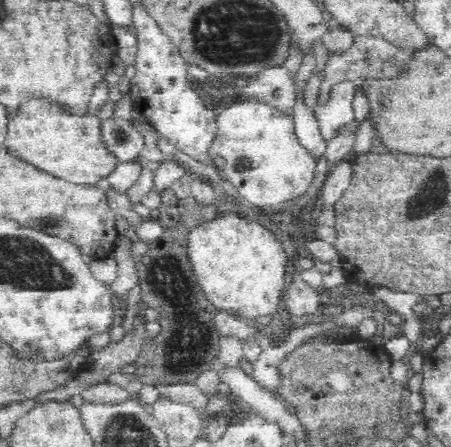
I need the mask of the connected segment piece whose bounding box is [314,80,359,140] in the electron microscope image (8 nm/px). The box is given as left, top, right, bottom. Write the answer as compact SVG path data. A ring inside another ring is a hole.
M346 80L334 86L330 100L325 105L315 105L314 116L320 122L322 136L330 140L332 136L355 118L353 100L359 82Z

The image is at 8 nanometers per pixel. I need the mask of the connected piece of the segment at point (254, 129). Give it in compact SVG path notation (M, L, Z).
M251 97L250 100L245 98L234 100L216 116L216 132L208 148L208 157L213 160L216 156L222 156L226 160L221 173L233 184L238 196L261 208L280 205L285 201L304 196L310 190L310 184L316 172L314 156L296 138L293 115L287 114L285 110L280 110L264 100Z

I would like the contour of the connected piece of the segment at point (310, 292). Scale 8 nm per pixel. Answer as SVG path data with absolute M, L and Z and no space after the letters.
M300 269L293 274L292 284L287 288L287 300L284 301L288 313L292 316L306 317L318 310L322 303L316 289L311 288L301 278Z

